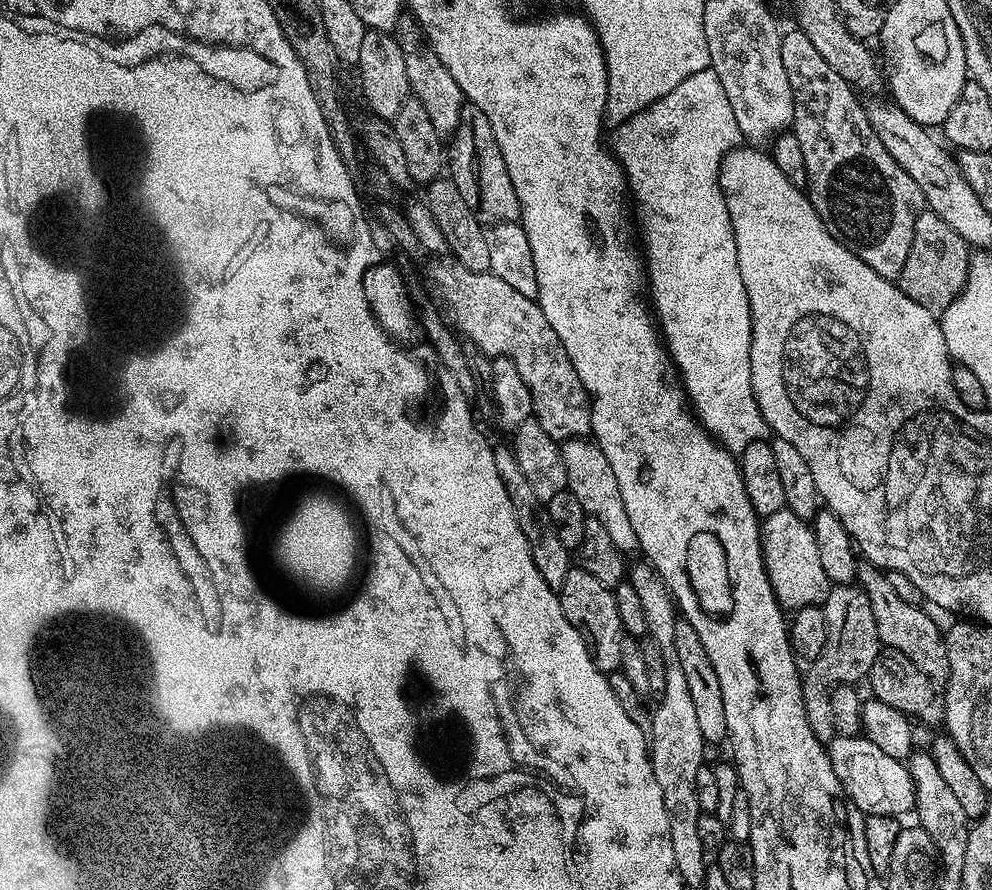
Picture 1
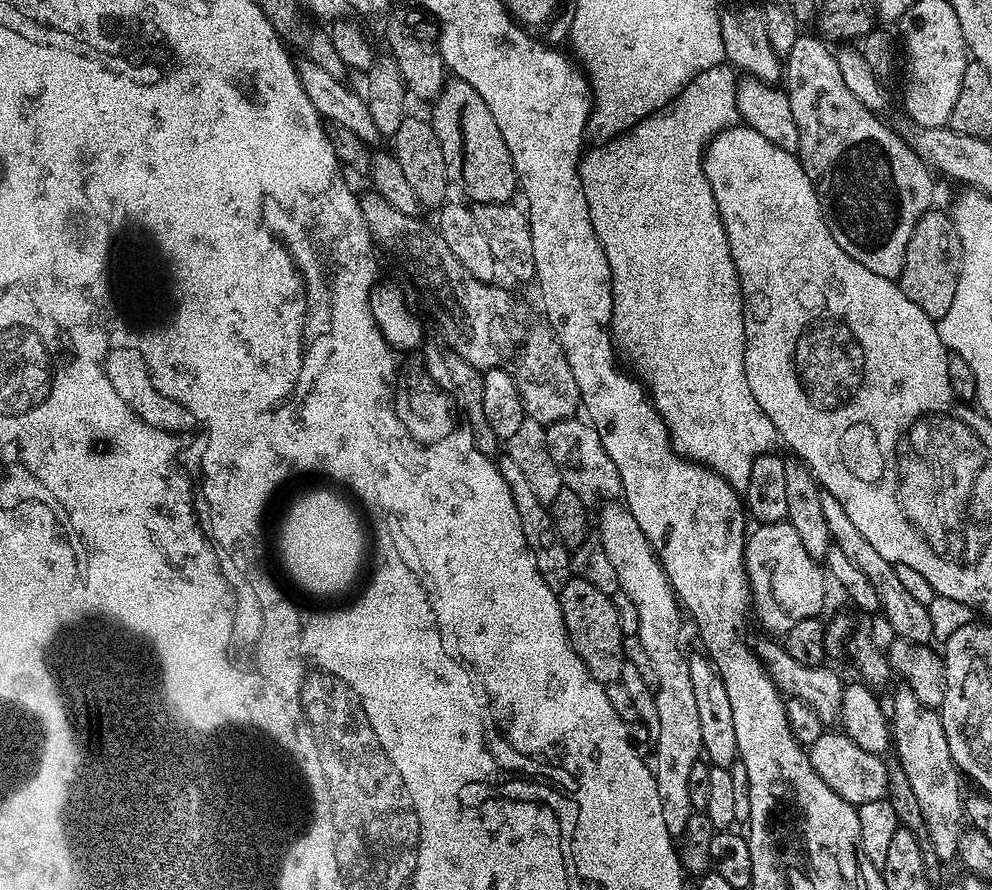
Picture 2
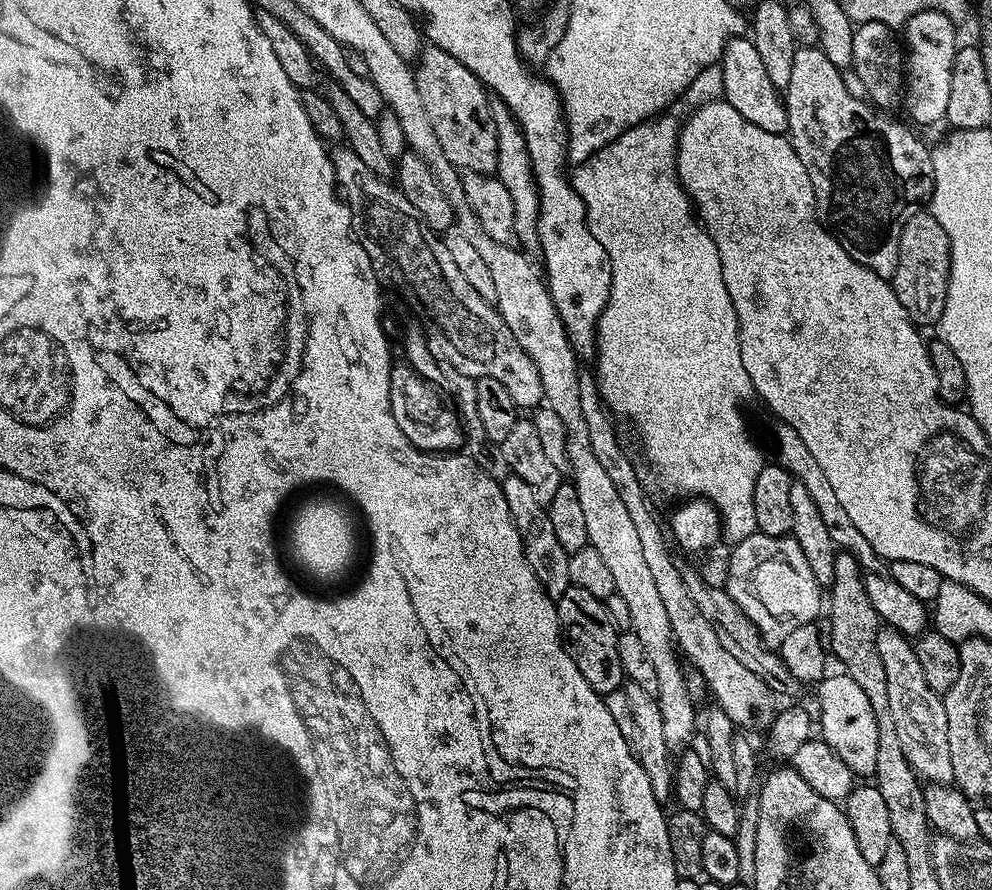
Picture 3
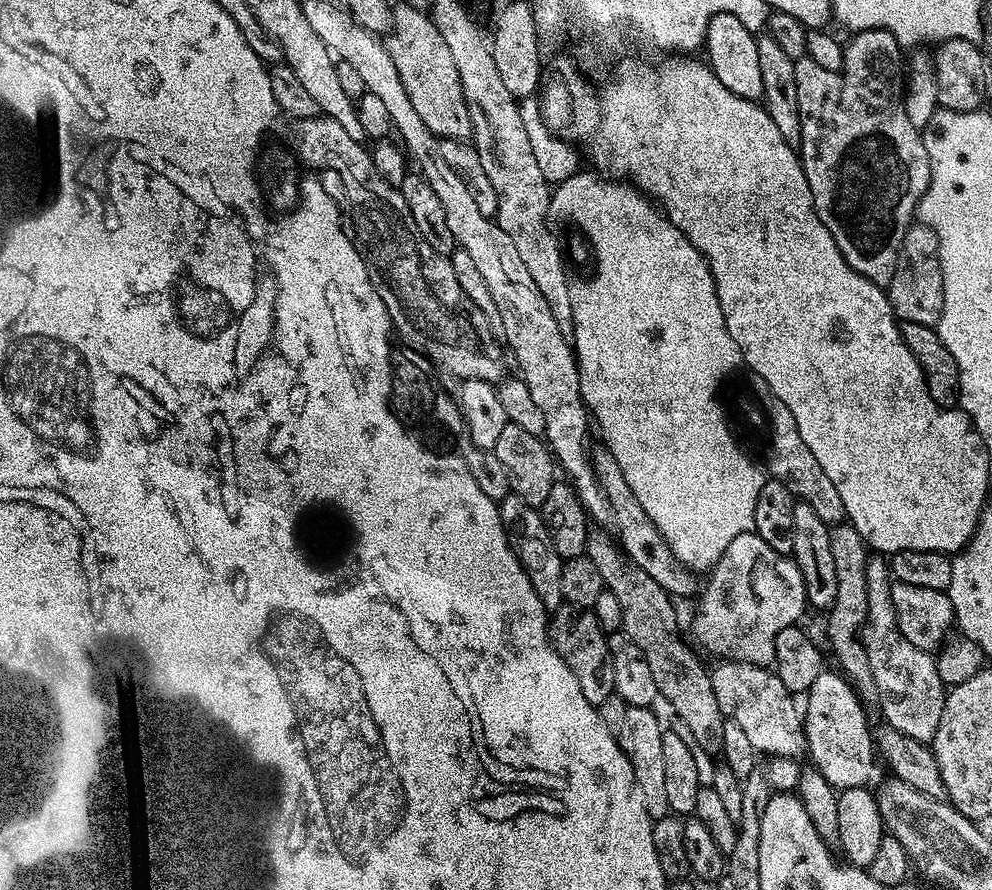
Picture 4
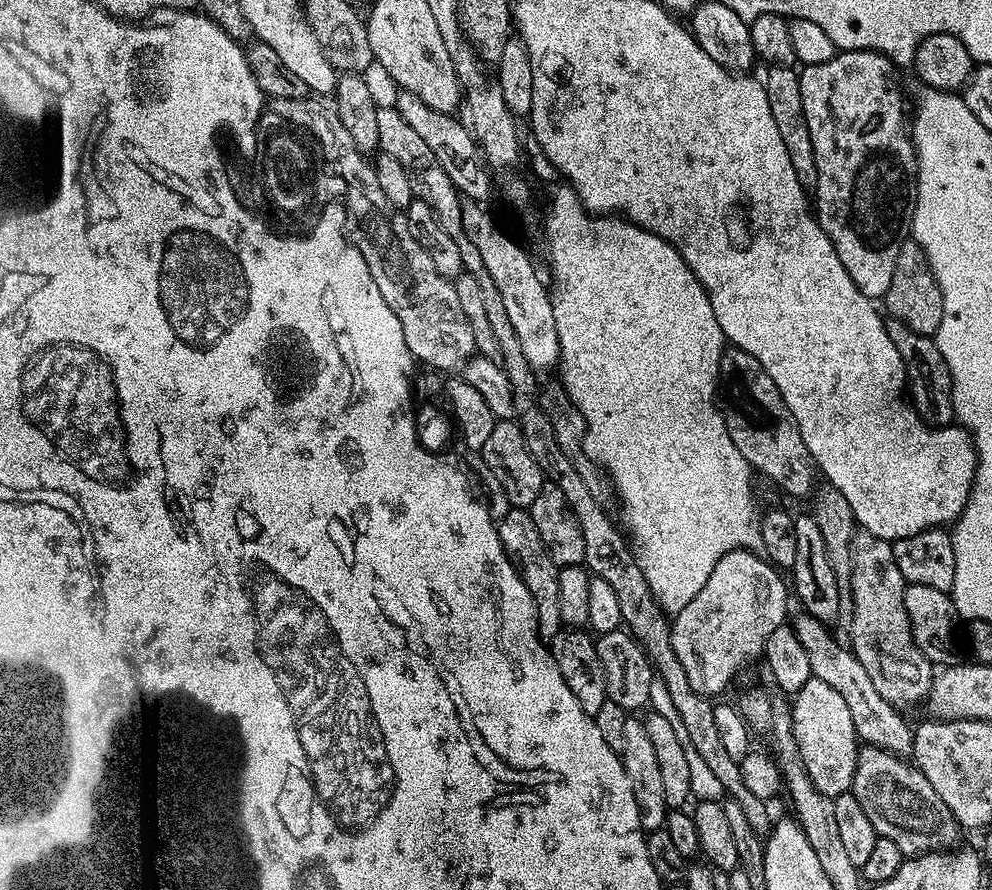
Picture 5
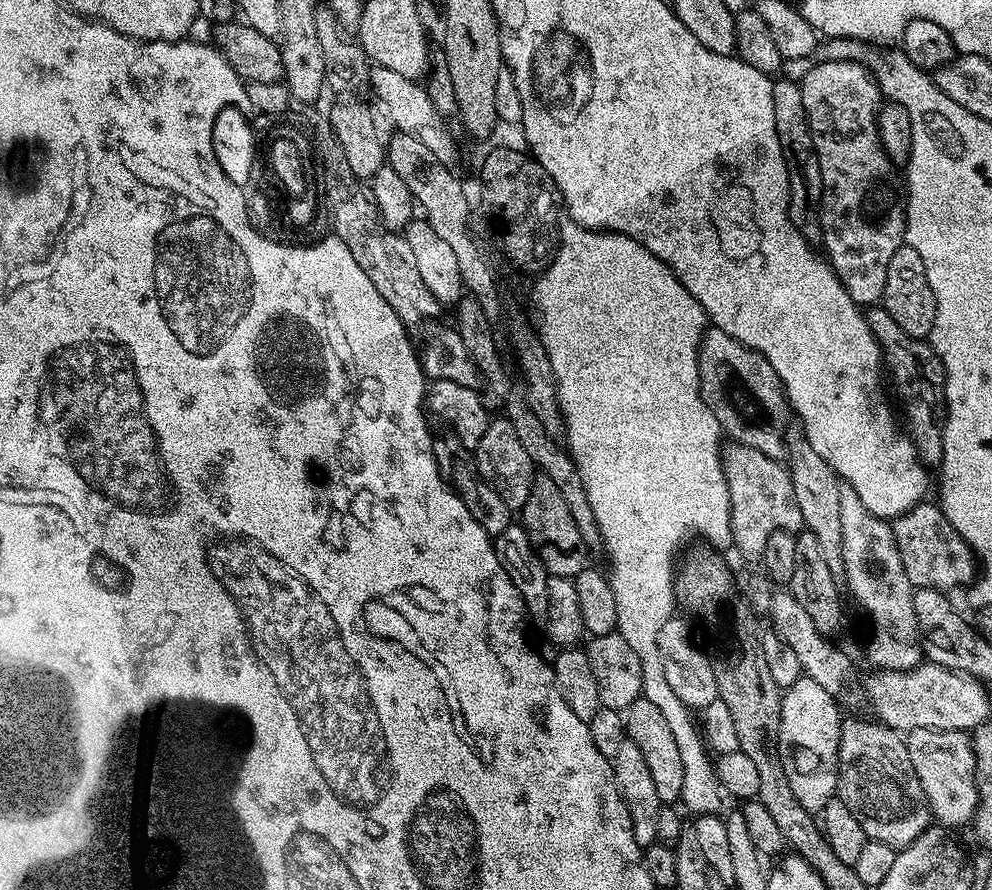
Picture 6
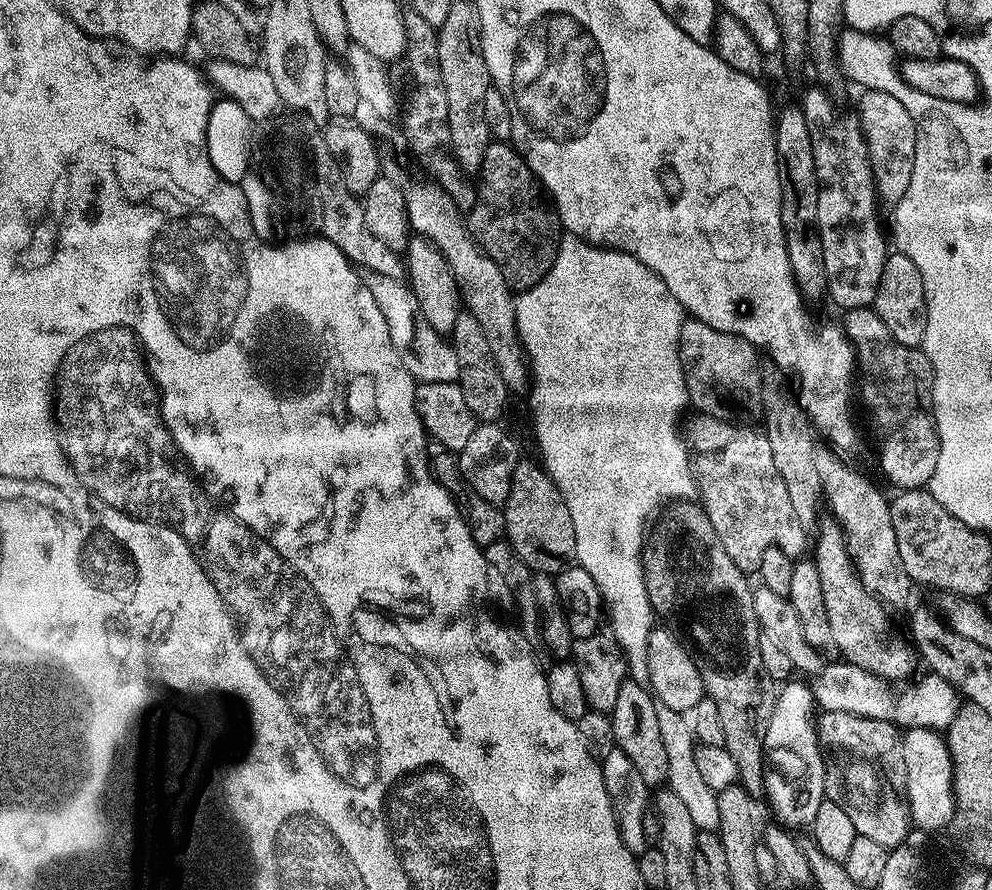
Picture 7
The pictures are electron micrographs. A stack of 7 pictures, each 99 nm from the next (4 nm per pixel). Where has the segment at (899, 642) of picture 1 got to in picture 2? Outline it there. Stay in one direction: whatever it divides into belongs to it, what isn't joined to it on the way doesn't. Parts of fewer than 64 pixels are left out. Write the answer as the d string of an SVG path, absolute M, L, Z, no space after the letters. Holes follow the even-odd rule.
M821 491L820 497L822 515L826 517L826 526L832 535L833 545L842 550L842 554L846 554L846 558L854 562L854 566L858 566L858 570L862 570L862 574L866 574L866 578L876 587L876 592L880 596L879 611L884 612L889 626L896 631L895 635L901 640L909 640L910 643L928 644L933 639L933 634L927 607L914 602L914 598L910 598L910 594L902 590L902 586L896 581L894 565L886 558L882 558L882 554L878 554L878 550L874 550L874 546L870 546L866 538L862 538L854 522L850 522L850 518L847 517L846 510L842 510L842 502L838 502L838 498L825 491Z

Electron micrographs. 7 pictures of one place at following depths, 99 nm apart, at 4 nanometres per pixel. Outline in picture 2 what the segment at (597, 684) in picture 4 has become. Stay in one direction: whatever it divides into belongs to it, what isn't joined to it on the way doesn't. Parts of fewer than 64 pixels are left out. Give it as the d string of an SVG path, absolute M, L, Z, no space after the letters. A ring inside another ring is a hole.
M575 578L568 580L558 595L568 641L572 643L572 649L576 651L586 670L600 684L607 686L617 683L626 661L624 635L618 626L618 614L612 605L612 598L602 594L598 586L590 586L590 582Z

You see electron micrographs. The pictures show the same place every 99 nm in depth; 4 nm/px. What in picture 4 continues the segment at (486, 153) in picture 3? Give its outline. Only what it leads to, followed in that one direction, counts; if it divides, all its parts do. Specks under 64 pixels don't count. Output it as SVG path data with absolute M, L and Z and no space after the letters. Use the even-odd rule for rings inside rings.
M397 3L392 10L392 30L387 33L386 43L398 76L402 78L402 86L406 86L414 110L428 129L440 140L471 141L472 119L462 90L462 78L458 76L450 49L442 34L438 34L438 26L434 26L431 17L412 4Z

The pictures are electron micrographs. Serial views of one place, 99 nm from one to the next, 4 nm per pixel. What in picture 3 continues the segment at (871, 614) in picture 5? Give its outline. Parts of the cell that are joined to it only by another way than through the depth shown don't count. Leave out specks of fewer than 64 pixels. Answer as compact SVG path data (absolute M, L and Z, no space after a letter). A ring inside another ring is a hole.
M881 627L878 634L878 654L881 655L882 666L886 669L886 690L890 697L890 715L894 718L894 730L898 730L898 738L902 741L902 754L906 754L906 762L910 762L910 766L921 781L928 784L951 785L954 781L954 768L953 763L950 762L950 742L948 741L944 697L926 684L913 641L896 631L895 628Z

